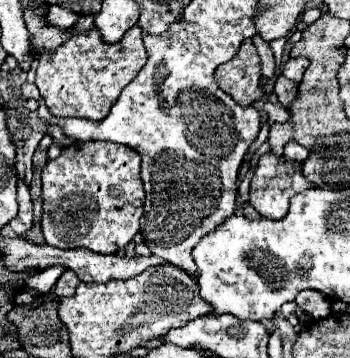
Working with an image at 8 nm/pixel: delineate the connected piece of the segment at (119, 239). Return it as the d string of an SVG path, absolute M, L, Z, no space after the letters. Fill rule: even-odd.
M74 142L42 168L44 212L40 222L46 244L116 254L138 232L144 198L140 154L114 142Z

